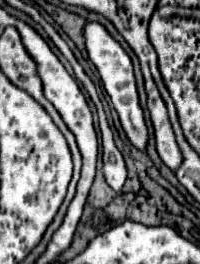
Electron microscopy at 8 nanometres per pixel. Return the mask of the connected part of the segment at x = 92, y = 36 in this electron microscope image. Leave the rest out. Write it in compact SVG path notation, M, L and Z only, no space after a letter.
M87 22L85 30L83 30L83 36L85 36L85 46L87 46L87 52L89 52L89 58L97 66L97 70L101 74L103 86L105 86L105 90L107 90L107 94L109 94L109 98L111 98L117 114L119 114L121 126L123 126L129 142L135 148L139 148L141 152L145 152L147 150L149 132L147 132L147 126L145 126L143 108L139 104L139 94L137 94L135 76L133 76L133 64L131 64L129 54L121 48L121 44L99 22Z

